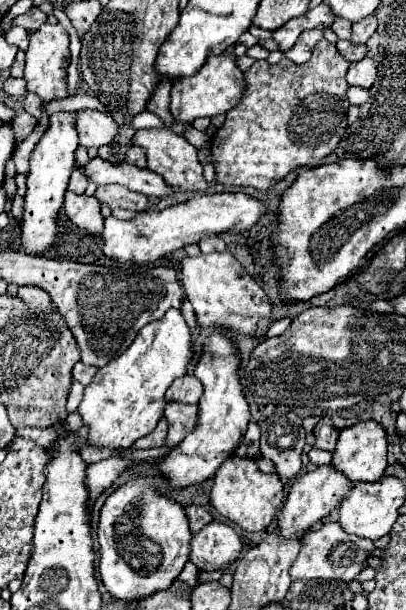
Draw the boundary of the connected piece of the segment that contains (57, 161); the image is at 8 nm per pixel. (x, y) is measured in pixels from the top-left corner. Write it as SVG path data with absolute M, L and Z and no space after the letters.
M54 113L50 115L50 127L44 131L44 137L34 147L30 155L30 175L26 179L26 197L24 197L24 217L20 231L20 245L26 253L42 255L52 241L56 239L56 217L58 209L64 203L66 185L70 173L74 171L74 151L78 147L76 133L76 113Z

